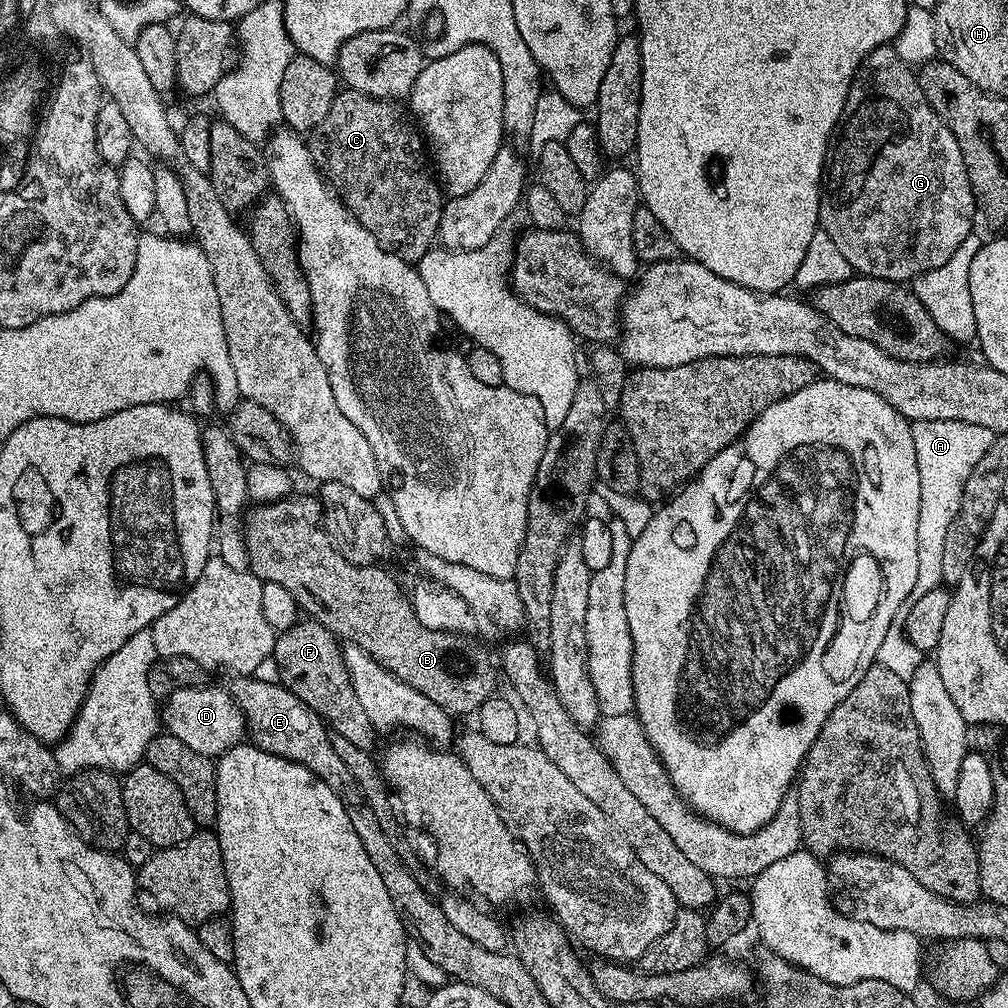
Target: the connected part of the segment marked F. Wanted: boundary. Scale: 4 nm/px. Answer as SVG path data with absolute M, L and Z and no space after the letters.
M304 618L281 631L277 635L270 660L271 663L276 663L276 668L280 671L279 683L302 698L306 706L320 713L333 733L348 738L356 747L367 750L372 748L371 744L378 736L377 729L366 718L362 702L358 702L358 694L354 692L350 674L346 670L341 641L325 624Z

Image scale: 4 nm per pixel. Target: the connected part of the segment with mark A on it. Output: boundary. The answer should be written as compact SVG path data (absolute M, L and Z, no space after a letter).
M919 420L912 424L912 437L918 458L918 478L920 479L920 514L918 516L918 582L914 582L914 590L904 600L904 608L910 609L918 598L924 595L924 588L934 590L941 587L944 575L942 574L942 554L946 550L946 530L954 522L964 497L964 488L974 470L974 466L981 461L995 442L997 433L988 427L978 426L970 422L957 420Z

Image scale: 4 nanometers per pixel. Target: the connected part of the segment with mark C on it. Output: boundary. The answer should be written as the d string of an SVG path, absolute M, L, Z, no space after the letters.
M337 91L330 106L330 114L326 114L320 125L312 129L308 149L354 219L370 230L370 234L378 238L386 251L415 265L437 243L446 196L439 179L434 175L421 129L414 123L413 117L400 107L399 103L379 100L361 92Z

